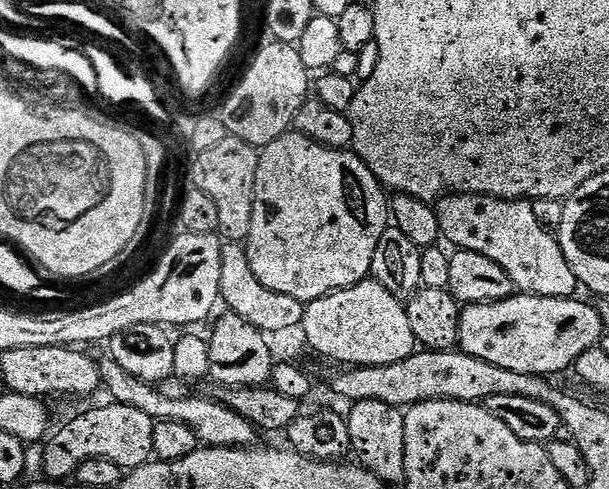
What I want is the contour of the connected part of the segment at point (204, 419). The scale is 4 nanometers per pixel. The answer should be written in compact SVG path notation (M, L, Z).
M109 353L103 354L103 359L99 358L97 365L102 377L102 387L110 390L109 398L113 402L132 405L132 409L140 409L140 413L148 413L148 417L156 421L180 421L196 433L199 444L207 447L248 447L255 442L256 429L253 425L231 407L219 403L217 398L201 399L198 395L186 395L183 399L173 399L155 384L140 381L140 377L132 377L132 373L120 369L120 365Z

